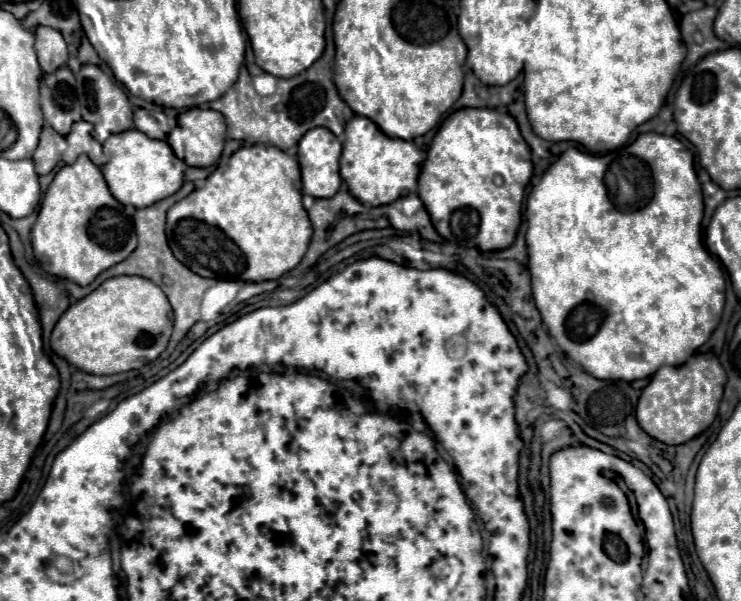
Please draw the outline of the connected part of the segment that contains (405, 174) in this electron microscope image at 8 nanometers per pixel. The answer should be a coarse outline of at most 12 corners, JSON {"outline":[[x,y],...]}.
{"outline":[[360,115],[346,123],[340,177],[378,207],[416,191],[424,153]]}

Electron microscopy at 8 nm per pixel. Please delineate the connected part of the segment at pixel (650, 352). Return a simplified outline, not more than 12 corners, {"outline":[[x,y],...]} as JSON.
{"outline":[[570,147],[528,195],[534,303],[598,379],[684,363],[725,304],[692,151],[616,211]]}

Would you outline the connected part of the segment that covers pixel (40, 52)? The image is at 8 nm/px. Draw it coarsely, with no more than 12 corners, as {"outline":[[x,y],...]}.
{"outline":[[35,30],[35,51],[44,73],[68,61],[60,31]]}

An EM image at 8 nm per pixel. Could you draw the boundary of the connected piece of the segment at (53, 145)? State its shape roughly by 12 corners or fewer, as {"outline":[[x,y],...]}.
{"outline":[[44,127],[32,155],[38,175],[48,175],[60,161],[58,135]]}

